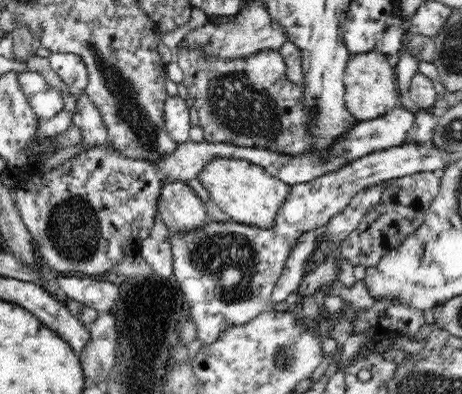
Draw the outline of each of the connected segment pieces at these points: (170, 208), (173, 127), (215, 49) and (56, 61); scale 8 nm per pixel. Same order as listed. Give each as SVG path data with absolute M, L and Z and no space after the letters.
M166 179L159 192L159 211L168 230L187 231L212 221L206 215L204 203L189 181Z
M167 95L163 106L163 117L165 120L166 131L170 139L178 144L190 140L190 130L193 126L192 119L188 115L188 106L179 95Z
M249 2L240 9L240 12L234 18L234 22L222 25L206 22L205 25L191 30L181 42L184 45L190 45L190 47L204 49L208 55L236 57L236 59L241 59L263 48L278 51L282 44L288 41L288 29L284 29L269 14L270 11L268 11L268 7L264 5L264 2Z
M50 53L48 57L51 69L60 77L60 80L72 90L84 92L87 85L87 68L84 61L72 53Z

